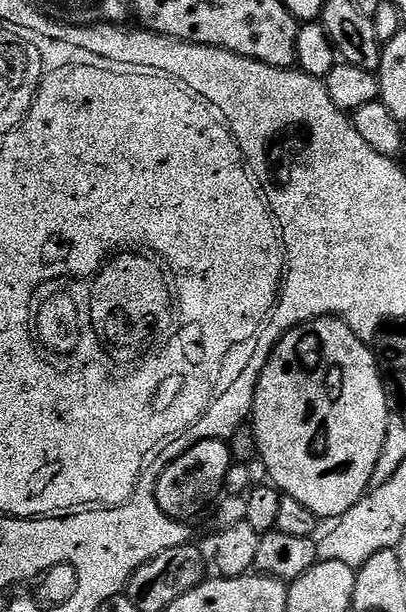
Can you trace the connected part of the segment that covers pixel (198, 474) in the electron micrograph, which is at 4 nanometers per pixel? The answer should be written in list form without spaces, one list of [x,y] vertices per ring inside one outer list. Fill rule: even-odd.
[[[201,440],[166,463],[163,474],[156,480],[155,495],[159,510],[172,520],[193,522],[193,519],[220,494],[233,468],[233,452],[224,440]]]

